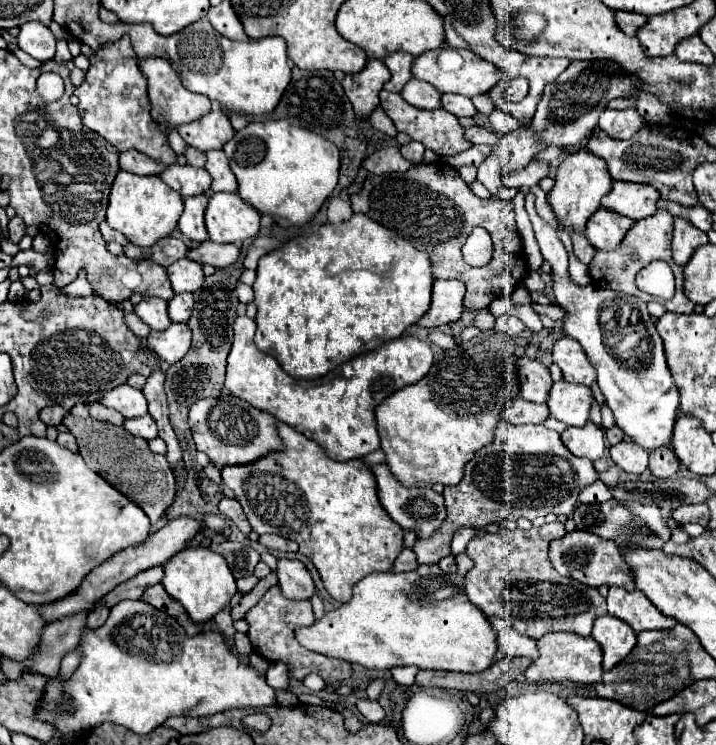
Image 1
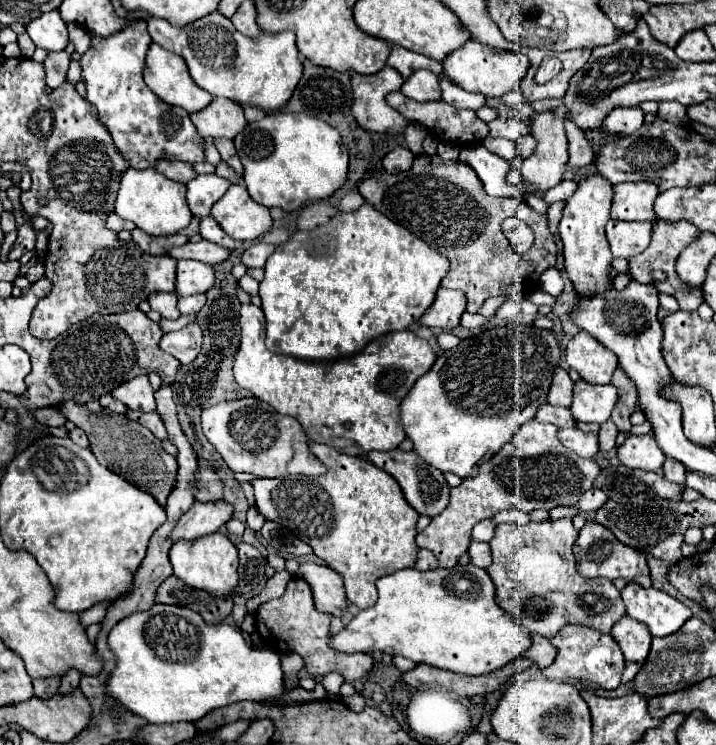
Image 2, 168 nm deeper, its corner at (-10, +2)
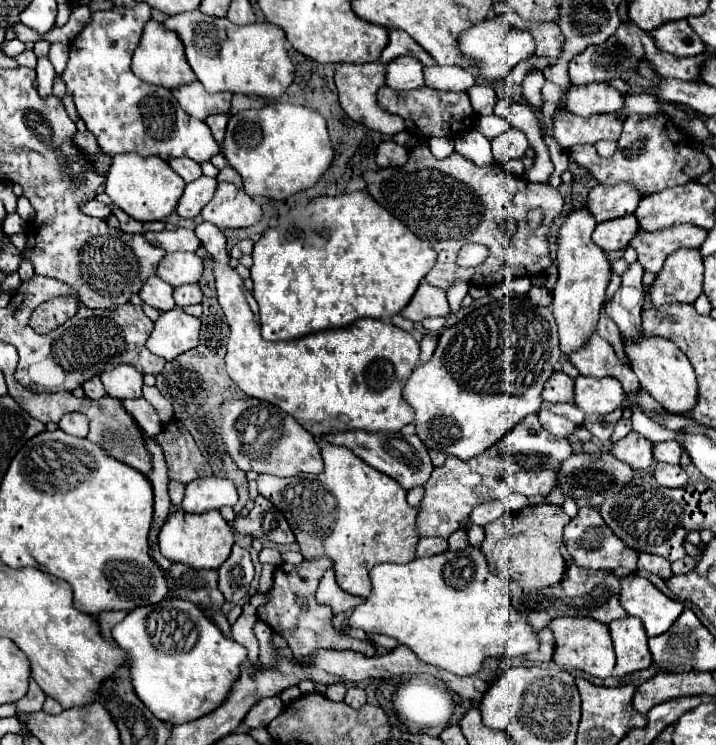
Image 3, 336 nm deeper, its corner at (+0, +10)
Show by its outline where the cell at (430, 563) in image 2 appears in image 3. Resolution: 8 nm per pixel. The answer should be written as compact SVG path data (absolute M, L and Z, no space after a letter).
M421 538L419 544L417 544L415 556L417 558L435 556L435 554L441 554L445 550L447 550L447 540L441 540L441 538Z

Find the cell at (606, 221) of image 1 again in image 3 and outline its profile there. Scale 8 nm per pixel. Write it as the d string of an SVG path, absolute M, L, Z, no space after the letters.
M633 214L621 216L621 220L607 220L597 224L593 232L593 242L601 246L605 252L611 250L623 250L631 242L631 238L637 234L639 224Z

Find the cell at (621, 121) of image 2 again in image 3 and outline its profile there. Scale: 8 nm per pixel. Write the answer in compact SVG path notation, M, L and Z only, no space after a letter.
M589 84L583 88L571 88L567 94L567 110L589 118L599 114L615 114L625 106L625 98L619 90L607 84Z

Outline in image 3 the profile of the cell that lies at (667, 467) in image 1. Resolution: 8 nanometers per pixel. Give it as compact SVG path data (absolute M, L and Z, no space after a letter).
M655 464L655 478L661 486L667 488L681 488L687 484L687 474L681 466L671 466L671 464Z

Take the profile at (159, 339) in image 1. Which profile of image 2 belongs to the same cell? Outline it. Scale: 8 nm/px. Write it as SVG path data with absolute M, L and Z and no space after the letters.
M197 322L185 326L183 330L167 332L159 342L159 348L179 358L181 364L191 364L197 358L201 346L203 346L203 334Z

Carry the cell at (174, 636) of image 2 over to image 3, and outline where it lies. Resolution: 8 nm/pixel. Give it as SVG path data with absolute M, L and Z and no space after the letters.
M179 598L135 608L111 632L129 656L135 694L159 720L171 724L191 722L213 712L233 688L241 662L247 660L245 646L227 638L193 602Z

